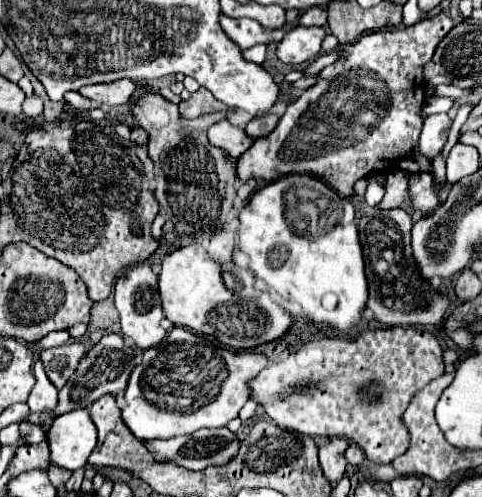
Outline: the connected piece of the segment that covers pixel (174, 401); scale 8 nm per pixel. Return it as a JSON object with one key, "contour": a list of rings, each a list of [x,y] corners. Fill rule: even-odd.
{"contour":[[[175,326],[161,344],[145,350],[143,362],[133,368],[131,380],[125,390],[125,408],[121,410],[123,422],[129,430],[141,440],[159,440],[173,438],[181,434],[193,434],[199,428],[217,428],[227,426],[233,418],[239,416],[239,410],[249,400],[251,386],[249,382],[269,364],[265,354],[249,350],[229,350],[217,346],[203,334],[195,334],[187,328]]]}

